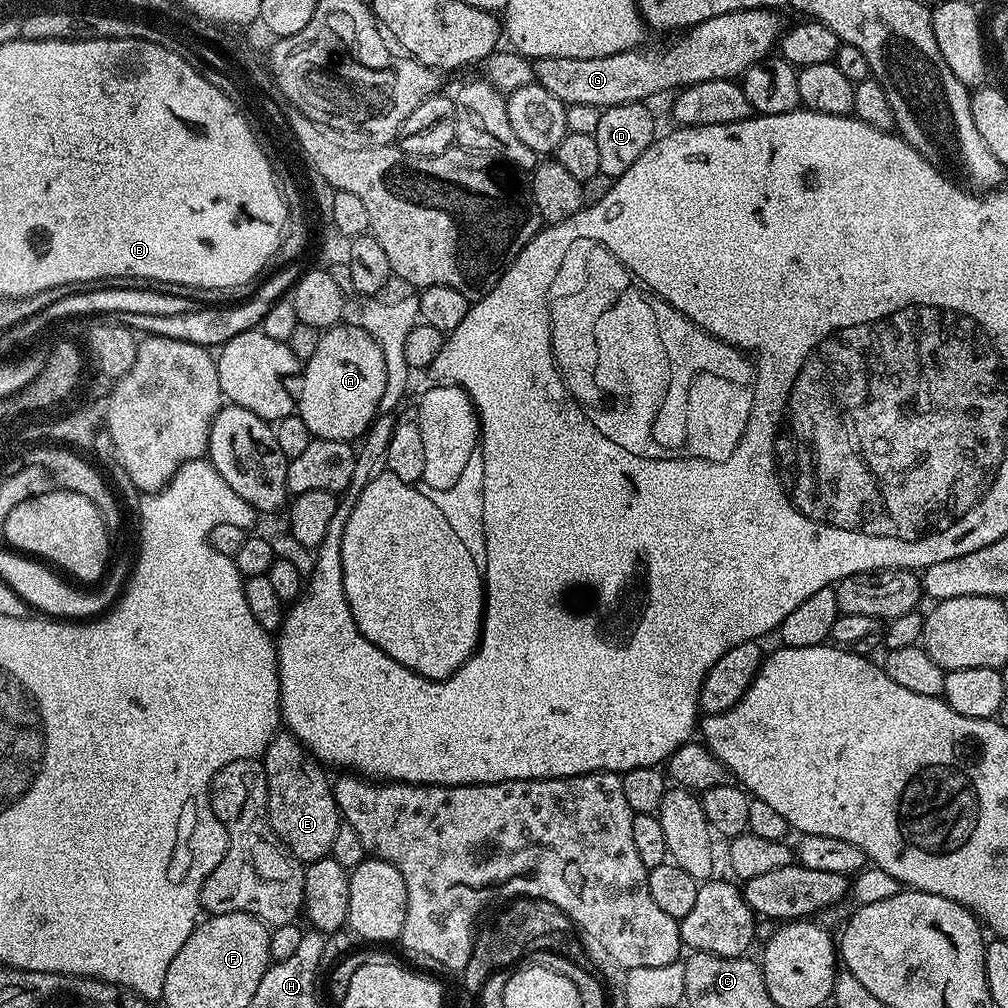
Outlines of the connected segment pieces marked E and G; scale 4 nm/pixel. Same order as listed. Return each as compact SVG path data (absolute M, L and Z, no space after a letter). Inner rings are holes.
M287 730L276 733L262 759L268 787L268 817L274 834L301 862L325 859L332 851L334 834L338 834L342 823L329 773L303 742Z
M771 8L734 10L695 24L681 35L681 40L665 48L645 47L602 58L542 58L535 61L534 80L566 106L583 102L601 110L619 104L638 104L647 101L647 96L671 93L698 82L736 80L777 47L782 35L780 16L779 11Z

